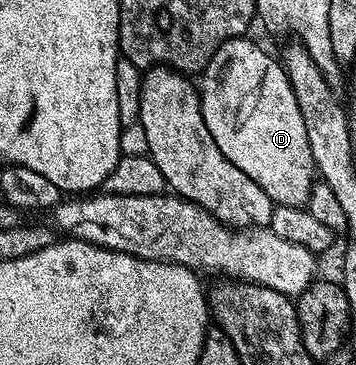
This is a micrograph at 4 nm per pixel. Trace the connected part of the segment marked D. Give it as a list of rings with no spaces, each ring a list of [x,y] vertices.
[[[249,37],[227,41],[209,58],[209,64],[200,72],[199,94],[201,112],[207,125],[207,133],[219,145],[219,153],[243,169],[274,205],[279,207],[304,208],[309,201],[309,190],[315,182],[315,168],[311,157],[311,144],[307,142],[307,125],[303,125],[303,113],[299,113],[299,101],[291,89],[291,81],[285,68],[276,58],[273,59]]]

